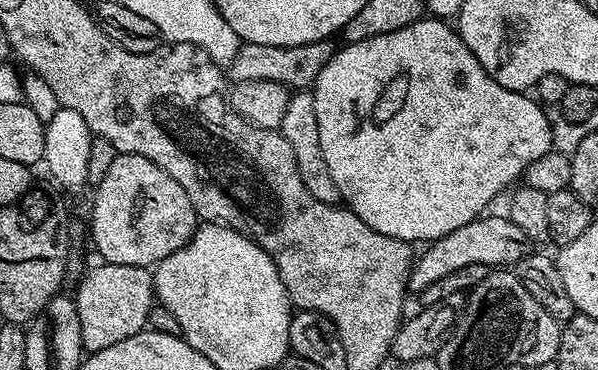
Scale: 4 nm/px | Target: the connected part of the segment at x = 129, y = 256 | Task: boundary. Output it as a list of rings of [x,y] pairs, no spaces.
[[[117,154],[111,169],[103,176],[103,181],[92,192],[93,212],[89,215],[89,231],[93,234],[93,247],[101,254],[100,258],[115,265],[148,267],[162,263],[171,253],[183,249],[199,226],[191,197],[175,177],[167,177],[159,165],[147,161],[147,157]]]

